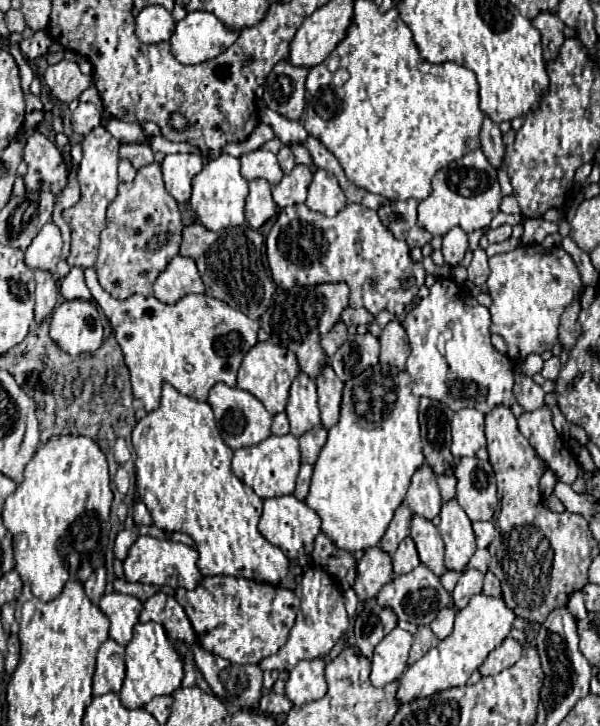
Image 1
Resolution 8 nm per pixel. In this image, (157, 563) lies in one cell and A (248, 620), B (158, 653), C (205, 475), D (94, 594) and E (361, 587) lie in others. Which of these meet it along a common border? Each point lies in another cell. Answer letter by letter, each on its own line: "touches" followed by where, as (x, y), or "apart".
A: touches (192, 589)
B: apart
C: touches (196, 562)
D: apart
E: apart

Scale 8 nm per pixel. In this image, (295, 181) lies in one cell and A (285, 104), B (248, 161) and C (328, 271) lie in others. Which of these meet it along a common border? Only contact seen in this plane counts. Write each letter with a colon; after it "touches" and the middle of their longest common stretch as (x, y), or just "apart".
A: apart
B: touches (279, 181)
C: touches (292, 205)

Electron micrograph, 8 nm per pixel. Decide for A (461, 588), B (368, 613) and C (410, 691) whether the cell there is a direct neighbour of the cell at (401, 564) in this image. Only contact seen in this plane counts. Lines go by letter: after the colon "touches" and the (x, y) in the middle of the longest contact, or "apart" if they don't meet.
A: apart
B: apart
C: apart

